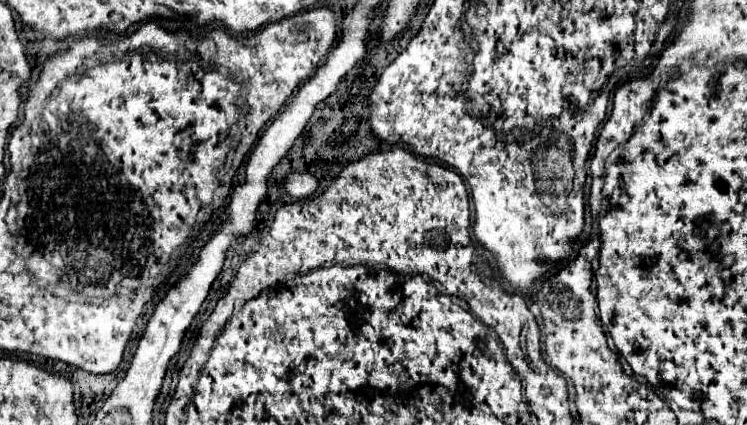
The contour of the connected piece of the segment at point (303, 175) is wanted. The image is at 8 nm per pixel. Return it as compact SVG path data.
M291 172L285 180L285 190L287 194L291 194L295 200L305 200L311 194L315 194L319 182L315 176L311 176L309 172Z

